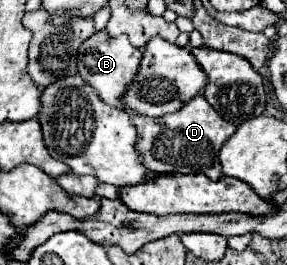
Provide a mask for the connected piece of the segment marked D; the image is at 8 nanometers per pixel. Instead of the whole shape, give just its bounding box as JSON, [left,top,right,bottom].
[131,94,235,180]

